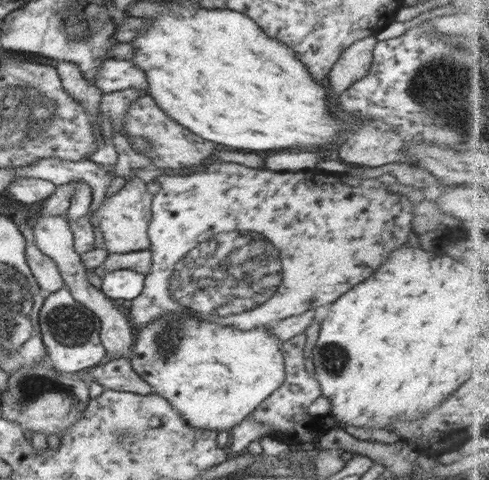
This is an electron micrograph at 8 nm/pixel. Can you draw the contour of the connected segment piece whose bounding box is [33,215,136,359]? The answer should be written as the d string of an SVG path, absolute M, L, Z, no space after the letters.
M60 215L38 218L38 222L34 224L33 236L36 247L58 265L58 271L60 271L66 288L74 300L89 308L97 316L101 325L99 335L105 352L115 359L130 358L136 340L136 332L132 322L124 313L116 309L116 306L113 305L113 299L108 298L100 289L90 284L86 276L87 269L82 264L81 256L73 248L73 233L65 217Z

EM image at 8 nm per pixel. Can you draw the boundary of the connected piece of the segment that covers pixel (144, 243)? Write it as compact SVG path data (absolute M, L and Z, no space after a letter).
M132 178L126 186L106 197L90 217L92 227L100 230L109 253L128 253L149 250L151 243L148 227L152 220L153 195L146 191L146 183L139 178Z

